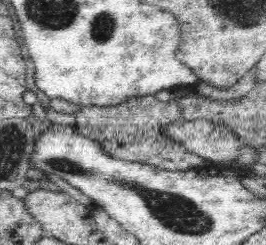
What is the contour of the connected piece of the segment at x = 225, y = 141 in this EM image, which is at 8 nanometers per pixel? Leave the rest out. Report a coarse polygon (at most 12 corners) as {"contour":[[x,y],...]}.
{"contour":[[180,119],[161,131],[186,151],[230,163],[241,139],[211,120]]}

